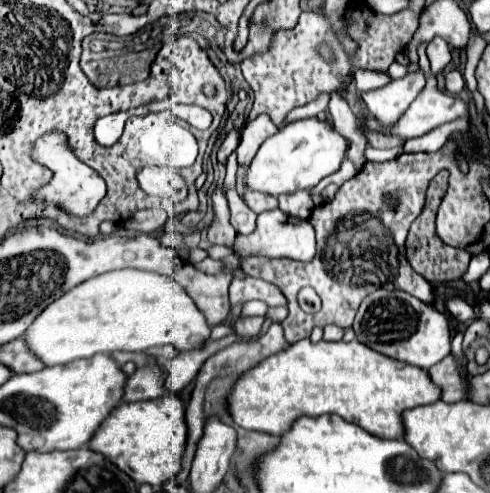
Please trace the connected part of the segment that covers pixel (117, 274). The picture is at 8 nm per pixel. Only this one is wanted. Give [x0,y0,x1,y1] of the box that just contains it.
[26,270,210,364]

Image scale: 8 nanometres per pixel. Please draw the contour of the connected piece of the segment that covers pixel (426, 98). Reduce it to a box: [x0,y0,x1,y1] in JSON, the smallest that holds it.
[362,76,470,140]

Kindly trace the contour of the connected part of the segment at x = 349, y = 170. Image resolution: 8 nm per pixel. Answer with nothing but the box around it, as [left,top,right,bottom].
[312,158,357,194]

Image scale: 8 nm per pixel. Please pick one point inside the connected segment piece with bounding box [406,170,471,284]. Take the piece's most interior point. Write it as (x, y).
(438, 263)

